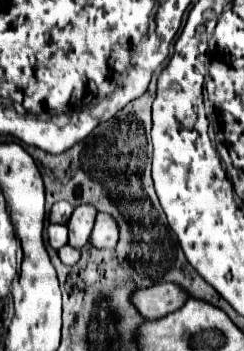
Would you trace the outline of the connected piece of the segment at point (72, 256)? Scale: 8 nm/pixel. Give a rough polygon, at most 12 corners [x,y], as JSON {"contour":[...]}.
{"contour":[[72,246],[58,250],[64,264],[76,264],[80,250]]}

